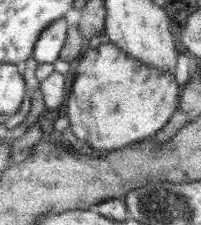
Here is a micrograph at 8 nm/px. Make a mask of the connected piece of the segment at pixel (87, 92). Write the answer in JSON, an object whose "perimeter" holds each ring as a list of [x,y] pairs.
{"perimeter":[[[105,40],[96,49],[87,50],[76,67],[66,109],[69,127],[77,139],[99,152],[115,151],[139,141],[153,140],[170,120],[171,113],[177,111],[177,93],[179,87],[171,75],[163,75],[162,70],[145,65],[143,61],[131,57],[111,41]]]}

